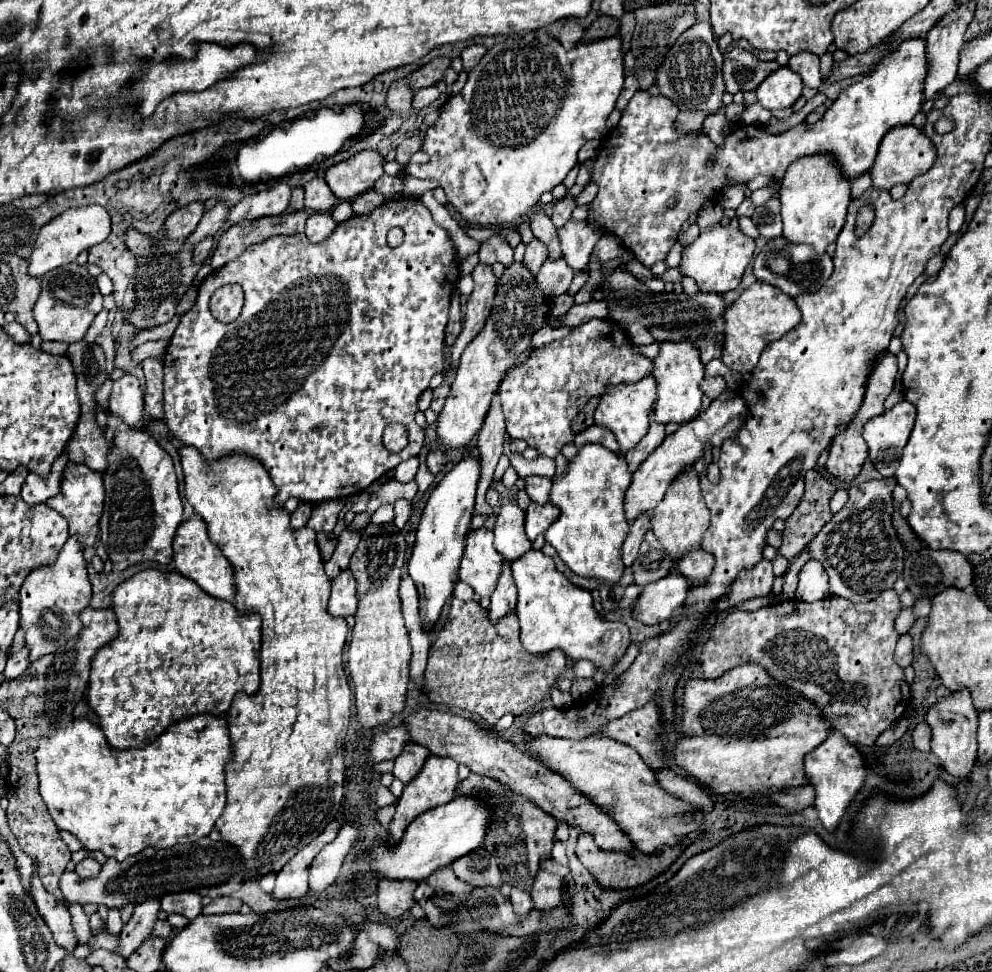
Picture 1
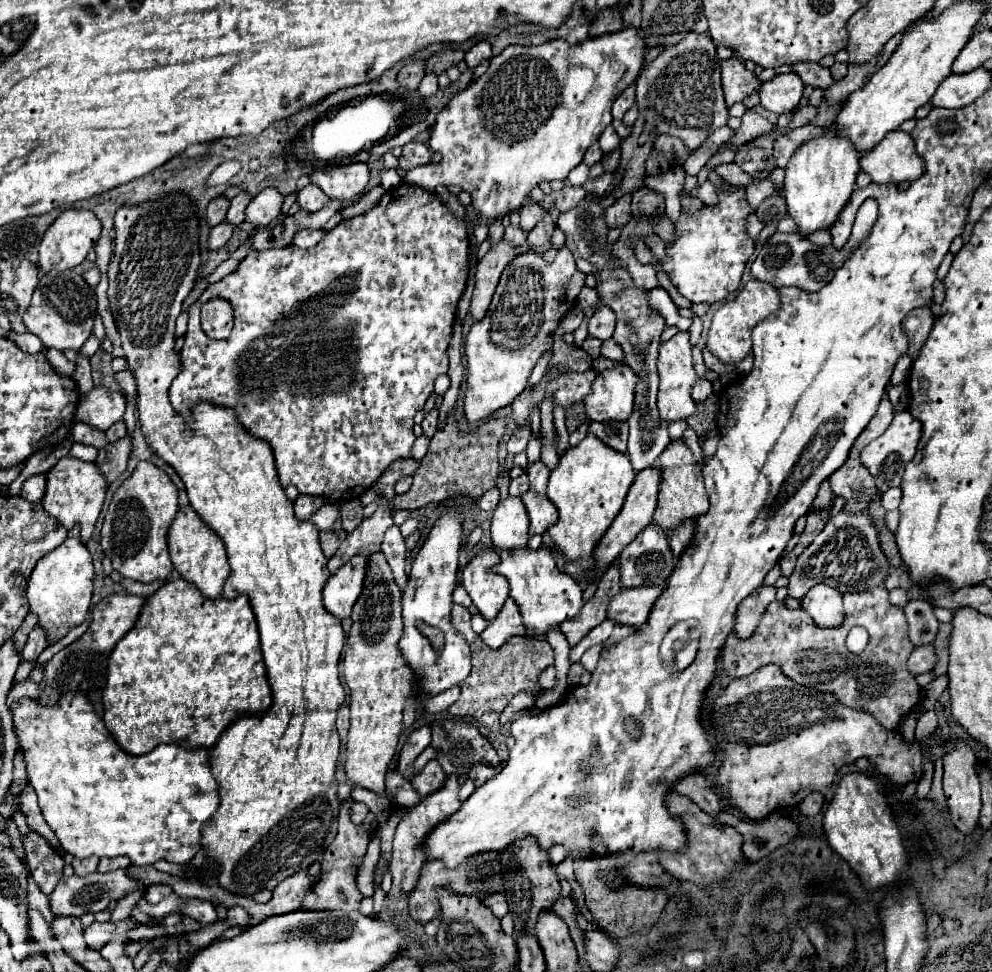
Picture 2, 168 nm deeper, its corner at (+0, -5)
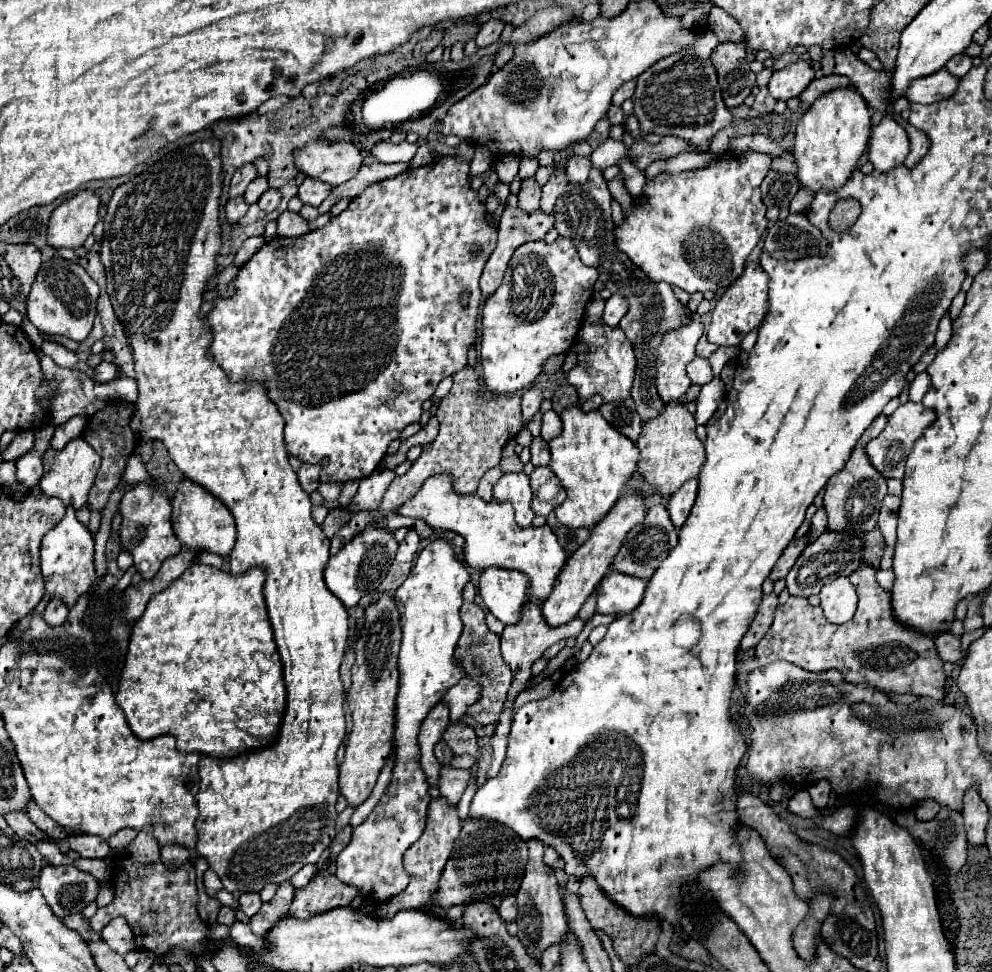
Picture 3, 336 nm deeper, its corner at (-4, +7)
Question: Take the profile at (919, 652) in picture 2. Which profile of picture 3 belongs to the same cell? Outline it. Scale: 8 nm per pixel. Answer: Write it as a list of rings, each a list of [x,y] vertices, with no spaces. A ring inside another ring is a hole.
[[[946,632],[946,634],[938,634],[934,638],[934,642],[936,642],[938,654],[944,662],[958,664],[966,658],[966,652],[962,652],[962,646],[960,646],[960,636],[954,636],[954,634]]]

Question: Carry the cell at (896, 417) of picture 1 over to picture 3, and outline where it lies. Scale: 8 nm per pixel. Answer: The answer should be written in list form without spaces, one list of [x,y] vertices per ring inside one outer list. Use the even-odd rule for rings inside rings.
[[[906,402],[902,406],[898,406],[898,410],[888,418],[888,424],[884,428],[884,432],[870,440],[866,446],[866,454],[870,464],[884,476],[884,478],[898,478],[902,480],[904,476],[904,462],[908,452],[912,450],[914,442],[920,438],[920,432],[924,432],[924,428],[928,428],[928,424],[932,424],[936,420],[936,412],[932,408],[926,408],[924,404],[916,404],[916,402]]]

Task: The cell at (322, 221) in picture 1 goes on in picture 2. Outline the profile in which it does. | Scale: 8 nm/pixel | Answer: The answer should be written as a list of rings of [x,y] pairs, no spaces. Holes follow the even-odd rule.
[[[300,230],[294,236],[294,246],[298,246],[298,248],[314,248],[322,240],[324,234],[326,234],[324,230]]]

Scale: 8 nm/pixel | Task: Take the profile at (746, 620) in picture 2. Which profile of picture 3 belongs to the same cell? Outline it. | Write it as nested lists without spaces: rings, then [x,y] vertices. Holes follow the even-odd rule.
[[[768,594],[764,596],[762,604],[760,604],[760,610],[752,622],[752,628],[748,630],[748,634],[744,636],[740,648],[746,652],[750,648],[756,648],[756,644],[762,640],[762,636],[768,632],[768,628],[772,626],[772,620],[774,620],[774,610],[778,606],[778,598],[776,594]]]

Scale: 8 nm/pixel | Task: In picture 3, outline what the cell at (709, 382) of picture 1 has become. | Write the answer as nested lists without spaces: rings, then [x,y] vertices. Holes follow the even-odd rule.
[[[696,356],[696,358],[688,364],[686,370],[688,370],[688,378],[692,380],[692,384],[704,386],[704,384],[708,384],[708,382],[714,378],[712,368],[710,368],[710,362],[708,362],[706,358],[700,358],[700,356]]]

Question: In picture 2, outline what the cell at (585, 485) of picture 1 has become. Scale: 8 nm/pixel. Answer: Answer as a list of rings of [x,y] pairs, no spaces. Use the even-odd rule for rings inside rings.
[[[586,436],[578,446],[568,448],[558,466],[550,474],[546,496],[558,508],[558,522],[548,528],[554,548],[566,562],[592,556],[598,542],[618,516],[626,492],[632,486],[636,470],[632,468],[626,454],[612,452],[596,436]]]

